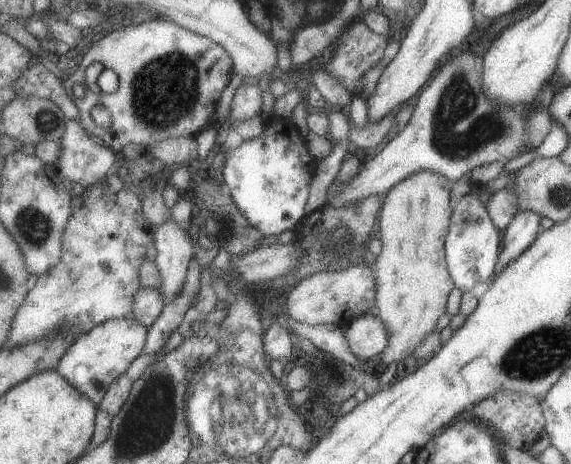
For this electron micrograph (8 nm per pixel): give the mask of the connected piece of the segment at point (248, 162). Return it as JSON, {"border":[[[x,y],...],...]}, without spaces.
{"border":[[[272,117],[267,127],[261,138],[229,150],[227,165],[220,178],[232,188],[233,198],[251,223],[269,236],[294,231],[309,215],[308,204],[317,164],[309,151],[307,139],[290,118]]]}

